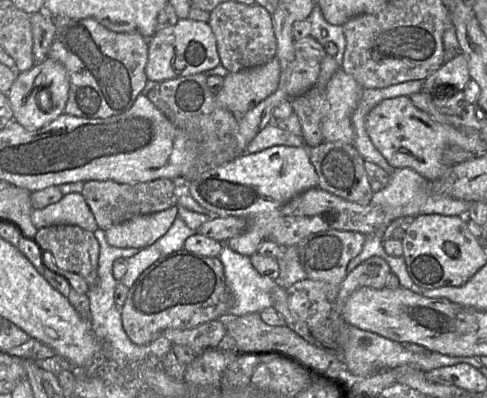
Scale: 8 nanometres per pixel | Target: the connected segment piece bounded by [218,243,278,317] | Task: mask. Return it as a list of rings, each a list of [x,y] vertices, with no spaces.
[[[226,243],[218,256],[224,266],[228,289],[233,297],[233,305],[229,317],[244,316],[251,313],[260,313],[263,309],[273,306],[272,291],[277,281],[261,275],[252,265],[250,257],[232,250]]]

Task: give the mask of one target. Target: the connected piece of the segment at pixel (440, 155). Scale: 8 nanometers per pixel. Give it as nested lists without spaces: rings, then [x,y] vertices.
[[[410,97],[382,100],[369,111],[365,125],[372,143],[393,168],[410,168],[428,181],[441,177],[446,171],[444,151],[448,143],[445,128],[449,126],[433,120],[417,108]]]

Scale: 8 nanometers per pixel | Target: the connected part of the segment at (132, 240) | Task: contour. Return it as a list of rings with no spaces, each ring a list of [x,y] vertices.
[[[176,205],[164,211],[135,216],[105,230],[106,241],[117,248],[146,248],[168,232],[177,216]]]

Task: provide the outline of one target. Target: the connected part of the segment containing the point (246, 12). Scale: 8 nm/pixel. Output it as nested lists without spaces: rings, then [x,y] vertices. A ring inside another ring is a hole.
[[[224,2],[210,11],[208,24],[216,38],[220,64],[230,73],[260,66],[276,56],[271,15],[264,7]]]

